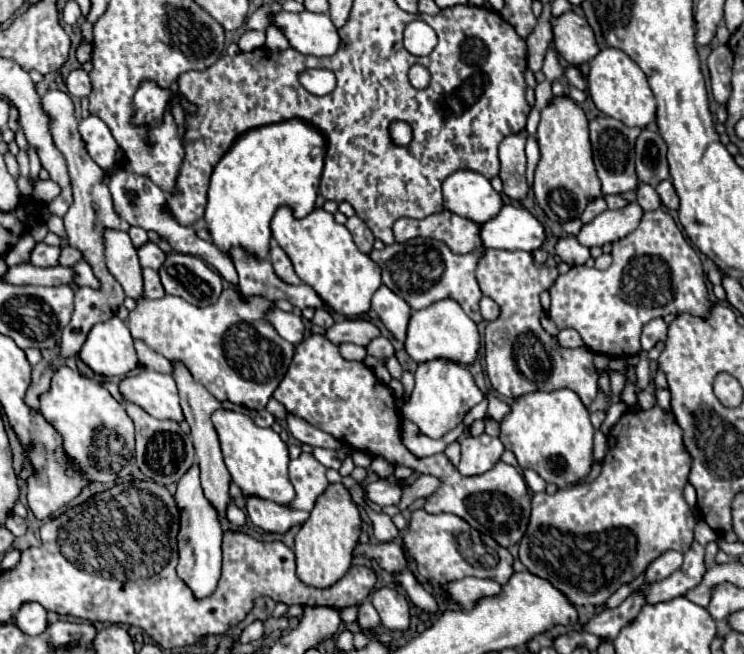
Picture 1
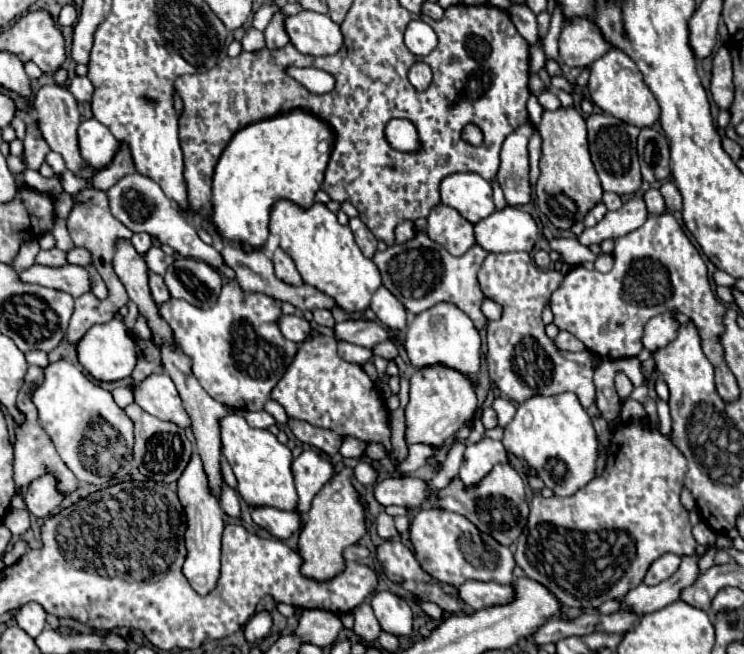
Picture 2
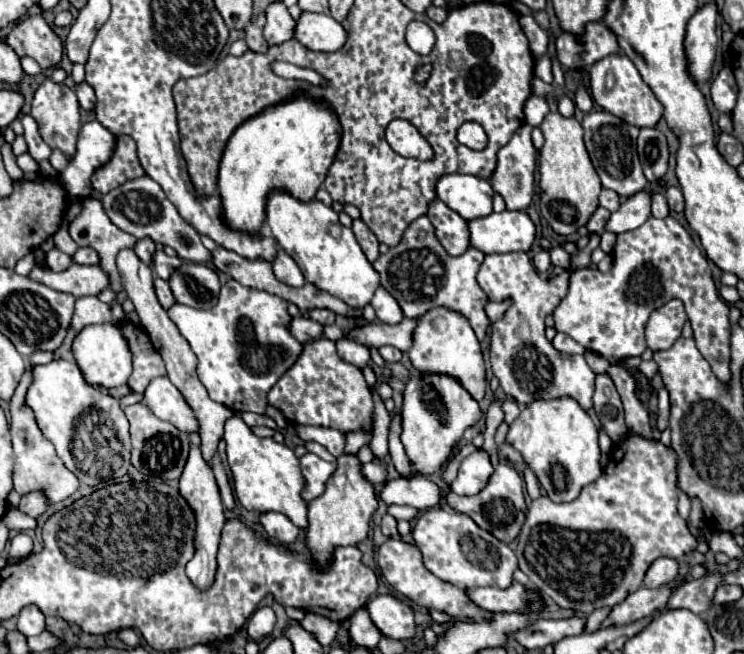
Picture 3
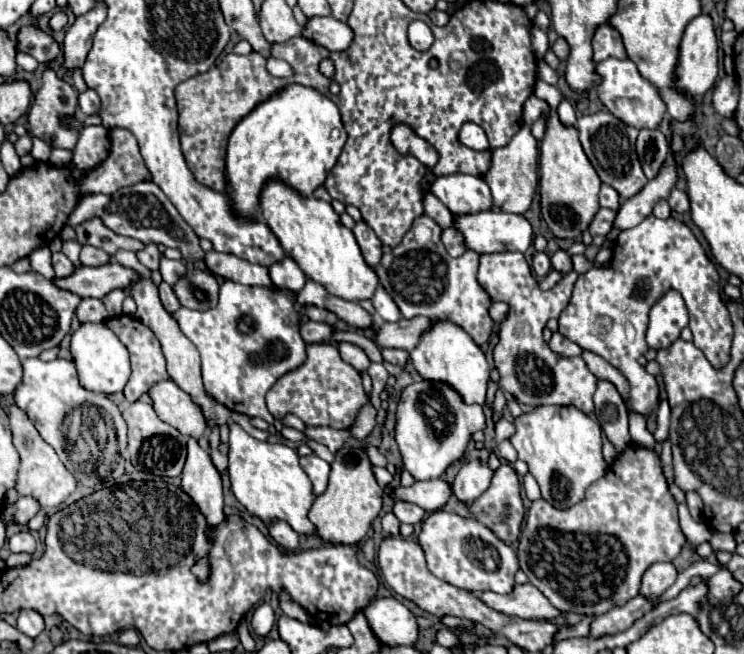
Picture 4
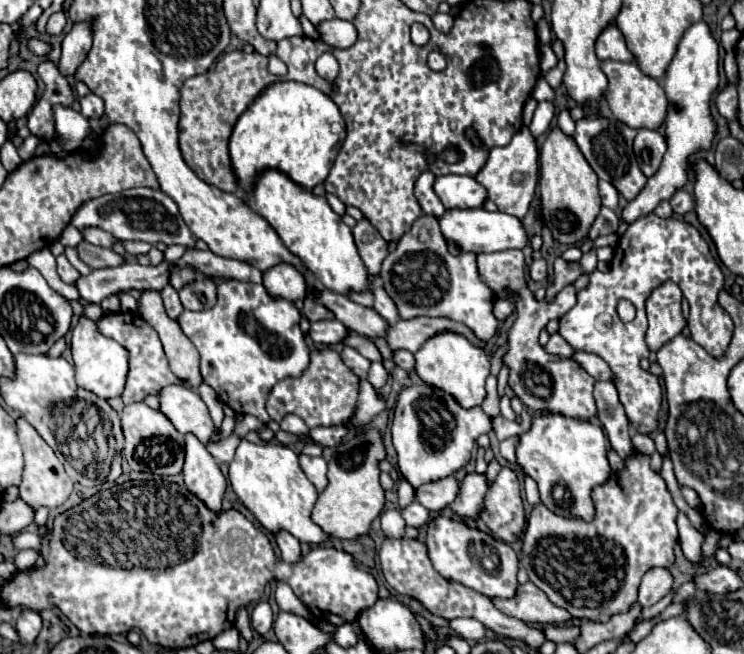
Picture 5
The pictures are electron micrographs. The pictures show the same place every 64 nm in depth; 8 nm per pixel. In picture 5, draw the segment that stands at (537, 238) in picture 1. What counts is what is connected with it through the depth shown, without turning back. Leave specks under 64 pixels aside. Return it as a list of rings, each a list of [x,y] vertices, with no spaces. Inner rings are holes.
[[[452,208],[446,210],[442,216],[436,218],[442,230],[442,236],[446,238],[448,244],[454,244],[462,252],[502,252],[510,248],[524,248],[528,238],[524,232],[524,226],[518,218],[504,214],[504,212],[488,212],[484,208],[474,208],[474,210],[462,210],[462,208]]]

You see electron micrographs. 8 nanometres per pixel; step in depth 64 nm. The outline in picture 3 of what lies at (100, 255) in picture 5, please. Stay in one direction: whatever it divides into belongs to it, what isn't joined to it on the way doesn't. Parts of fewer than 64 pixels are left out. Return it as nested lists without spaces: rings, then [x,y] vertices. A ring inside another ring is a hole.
[[[80,248],[74,254],[74,262],[76,264],[98,264],[100,262],[100,256],[96,256],[96,250],[94,248]]]

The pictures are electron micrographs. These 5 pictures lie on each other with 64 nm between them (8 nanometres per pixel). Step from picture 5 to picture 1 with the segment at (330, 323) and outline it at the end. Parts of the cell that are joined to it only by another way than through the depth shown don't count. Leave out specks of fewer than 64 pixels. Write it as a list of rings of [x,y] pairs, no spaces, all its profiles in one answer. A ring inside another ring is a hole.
[[[272,308],[266,316],[268,316],[270,324],[276,328],[276,332],[284,340],[288,340],[292,344],[302,342],[302,338],[304,338],[304,322],[302,322],[300,316],[292,314],[292,312],[282,312],[280,308]]]

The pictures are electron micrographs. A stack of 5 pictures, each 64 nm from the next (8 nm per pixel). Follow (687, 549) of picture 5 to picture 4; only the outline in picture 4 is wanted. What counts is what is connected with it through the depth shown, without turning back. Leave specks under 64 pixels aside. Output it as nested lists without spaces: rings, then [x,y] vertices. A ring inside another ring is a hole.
[[[680,504],[678,512],[680,512],[680,528],[682,528],[684,536],[686,536],[686,542],[692,548],[696,548],[702,542],[708,542],[712,538],[712,530],[706,524],[698,524],[696,520],[692,520],[686,504]]]

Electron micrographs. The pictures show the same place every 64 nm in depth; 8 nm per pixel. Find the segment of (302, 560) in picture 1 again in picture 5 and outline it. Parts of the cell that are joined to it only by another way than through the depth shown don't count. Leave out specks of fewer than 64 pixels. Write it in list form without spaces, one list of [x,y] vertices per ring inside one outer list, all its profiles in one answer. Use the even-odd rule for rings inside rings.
[[[354,428],[346,440],[336,446],[334,456],[328,462],[328,486],[318,494],[312,520],[332,538],[356,540],[364,536],[370,522],[384,508],[384,490],[378,482],[380,462],[386,458],[384,440],[378,428]]]

